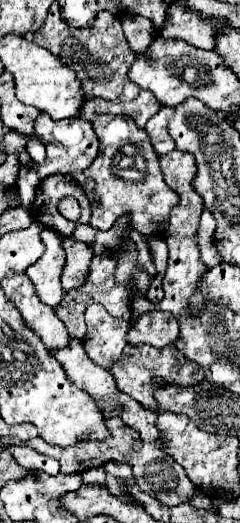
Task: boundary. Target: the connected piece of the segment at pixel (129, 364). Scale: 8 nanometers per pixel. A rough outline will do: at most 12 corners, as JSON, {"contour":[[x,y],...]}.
{"contour":[[127,345],[109,373],[117,387],[157,409],[153,377],[193,385],[203,369],[175,345]]}

